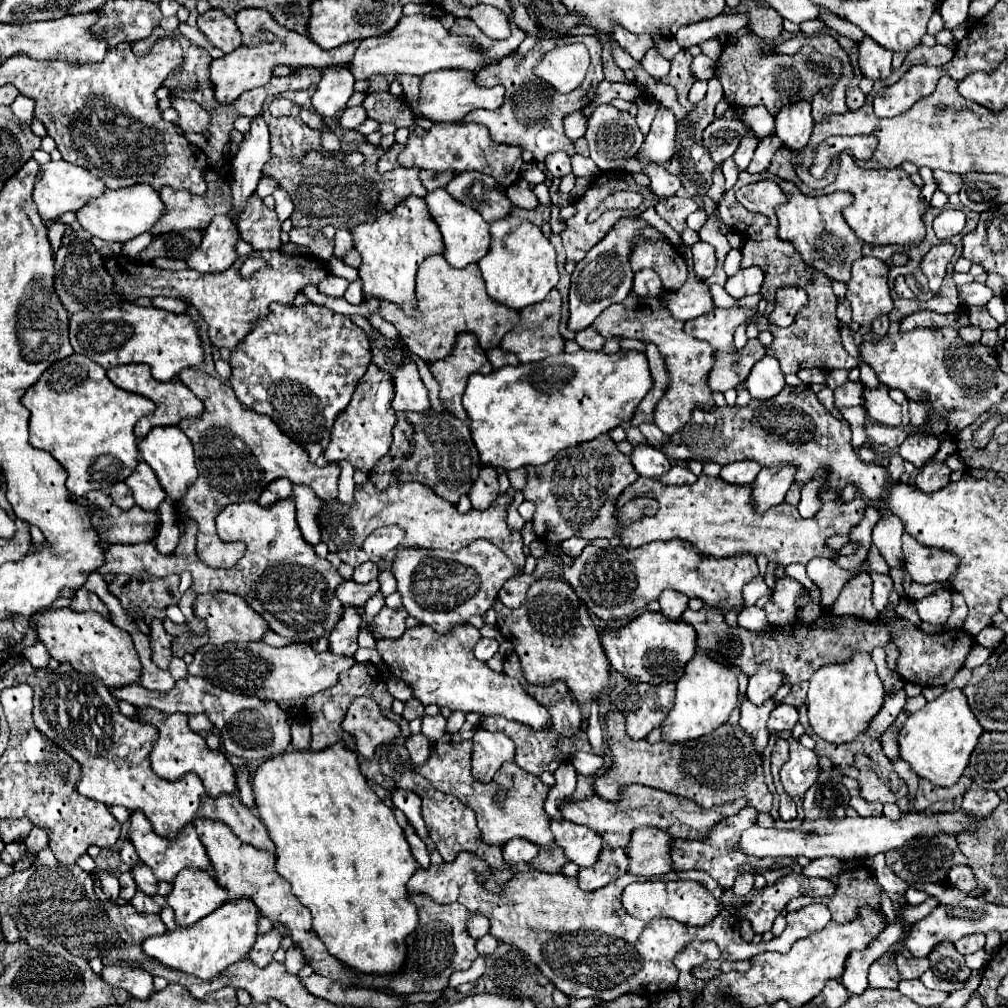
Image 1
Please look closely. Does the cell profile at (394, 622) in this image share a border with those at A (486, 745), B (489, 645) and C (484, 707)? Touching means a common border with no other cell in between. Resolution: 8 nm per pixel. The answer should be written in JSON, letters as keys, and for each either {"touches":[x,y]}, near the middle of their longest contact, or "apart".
{"A":"apart","B":"apart","C":{"touches":[392,638]}}

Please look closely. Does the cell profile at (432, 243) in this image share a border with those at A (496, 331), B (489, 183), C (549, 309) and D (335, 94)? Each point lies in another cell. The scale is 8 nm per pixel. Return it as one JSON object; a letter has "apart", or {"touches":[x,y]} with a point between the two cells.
{"A":{"touches":[415,292]},"B":"apart","C":"apart","D":"apart"}

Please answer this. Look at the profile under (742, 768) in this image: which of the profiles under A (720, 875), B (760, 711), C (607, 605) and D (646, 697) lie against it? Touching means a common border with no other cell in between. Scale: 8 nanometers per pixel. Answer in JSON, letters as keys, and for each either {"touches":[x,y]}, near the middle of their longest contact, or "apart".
{"A":{"touches":[754,807]},"B":{"touches":[749,737]},"C":"apart","D":{"touches":[625,725]}}

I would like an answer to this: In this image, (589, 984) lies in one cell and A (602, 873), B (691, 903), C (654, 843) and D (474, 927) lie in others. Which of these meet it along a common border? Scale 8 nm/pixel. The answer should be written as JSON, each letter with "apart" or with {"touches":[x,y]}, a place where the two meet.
{"A":{"touches":[598,888]},"B":{"touches":[659,917]},"C":{"touches":[634,874]},"D":{"touches":[485,916]}}

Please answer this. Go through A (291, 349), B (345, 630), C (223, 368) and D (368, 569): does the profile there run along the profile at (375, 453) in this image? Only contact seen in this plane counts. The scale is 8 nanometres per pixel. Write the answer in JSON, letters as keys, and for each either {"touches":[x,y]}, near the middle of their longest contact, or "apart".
{"A":{"touches":[344,408]},"B":"apart","C":"apart","D":"apart"}

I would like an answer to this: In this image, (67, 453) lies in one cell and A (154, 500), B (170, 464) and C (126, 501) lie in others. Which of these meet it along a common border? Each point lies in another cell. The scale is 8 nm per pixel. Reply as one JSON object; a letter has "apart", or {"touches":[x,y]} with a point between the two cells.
{"A":{"touches":[133,470]},"B":{"touches":[138,449]},"C":{"touches":[115,483]}}

